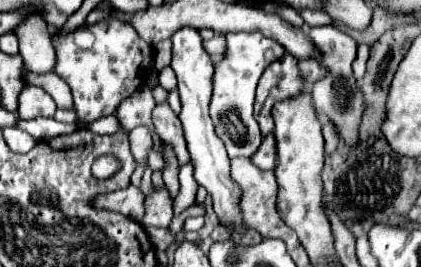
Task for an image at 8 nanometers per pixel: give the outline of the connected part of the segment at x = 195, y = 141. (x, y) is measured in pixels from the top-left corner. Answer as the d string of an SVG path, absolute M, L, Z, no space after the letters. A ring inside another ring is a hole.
M182 27L180 31L176 31L172 35L172 69L176 71L176 77L178 77L178 93L180 93L180 101L182 101L182 111L180 111L178 117L182 121L184 137L186 137L188 151L190 151L190 157L192 157L192 163L194 163L196 183L208 191L208 195L214 201L214 211L218 213L218 217L222 221L232 221L238 227L240 237L248 239L248 245L260 243L262 241L260 233L246 229L244 223L242 223L240 187L230 177L230 159L226 155L224 143L216 137L214 125L212 125L210 115L208 115L208 103L210 103L210 95L212 95L214 63L212 63L212 57L204 51L202 37L196 29Z

